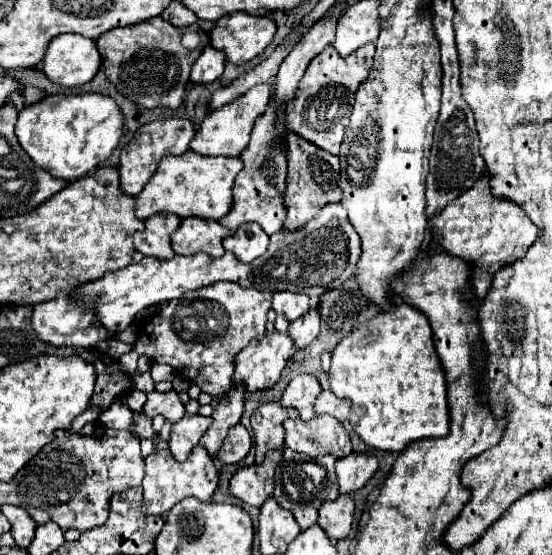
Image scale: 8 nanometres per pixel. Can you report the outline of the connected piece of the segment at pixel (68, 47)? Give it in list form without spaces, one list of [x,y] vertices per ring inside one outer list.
[[[59,35],[47,47],[43,71],[49,81],[61,87],[89,83],[101,67],[101,55],[95,41],[81,35]]]

